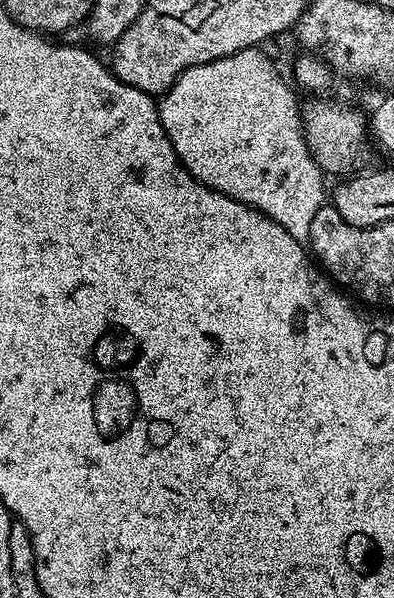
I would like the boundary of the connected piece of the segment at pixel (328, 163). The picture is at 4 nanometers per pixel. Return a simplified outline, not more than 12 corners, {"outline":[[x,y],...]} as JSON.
{"outline":[[327,97],[301,107],[303,135],[328,176],[360,170],[369,123]]}

